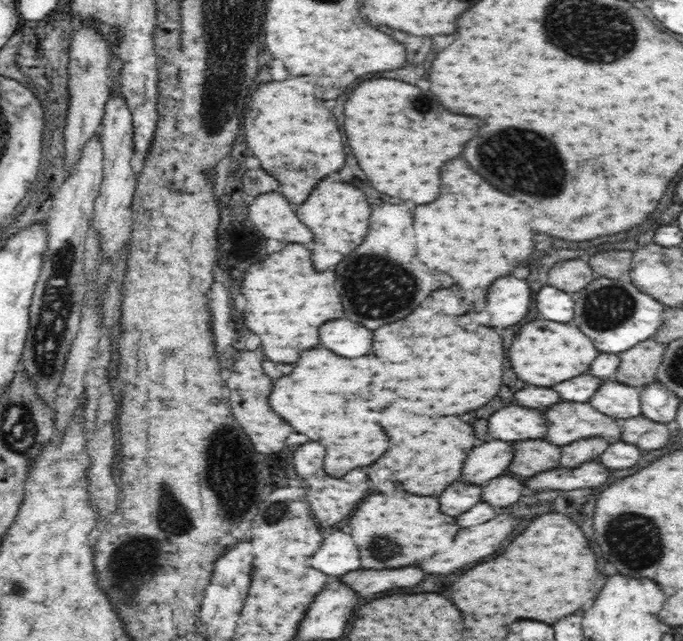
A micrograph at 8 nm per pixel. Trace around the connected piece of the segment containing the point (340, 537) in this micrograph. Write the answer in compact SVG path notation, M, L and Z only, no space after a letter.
M332 532L324 538L320 550L312 556L312 568L330 576L342 576L350 570L358 570L358 546L348 534Z

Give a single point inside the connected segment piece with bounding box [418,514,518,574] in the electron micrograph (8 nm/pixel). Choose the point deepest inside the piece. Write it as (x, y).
(472, 544)

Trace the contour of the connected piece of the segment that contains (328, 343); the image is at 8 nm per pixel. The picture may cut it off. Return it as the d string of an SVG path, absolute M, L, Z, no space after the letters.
M332 320L322 324L320 342L340 356L358 358L370 354L372 332L350 320Z

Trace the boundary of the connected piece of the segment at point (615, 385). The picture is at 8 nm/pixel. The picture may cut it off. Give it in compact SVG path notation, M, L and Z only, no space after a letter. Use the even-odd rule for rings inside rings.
M615 379L606 380L600 390L590 398L590 404L611 416L621 420L641 414L640 388L619 383Z

